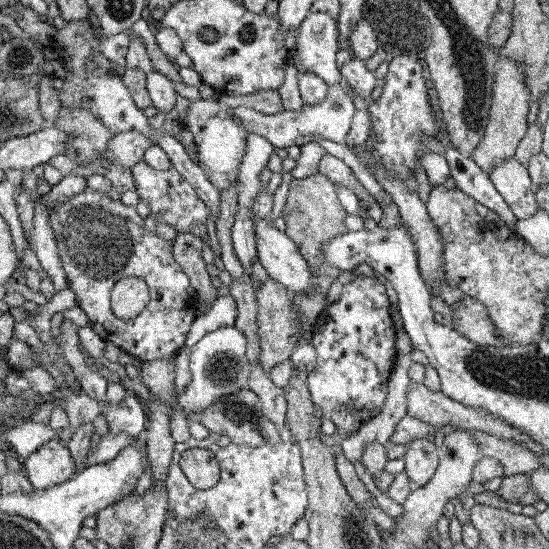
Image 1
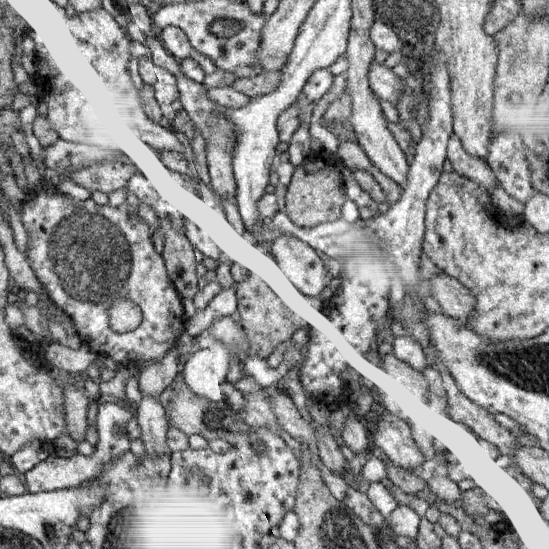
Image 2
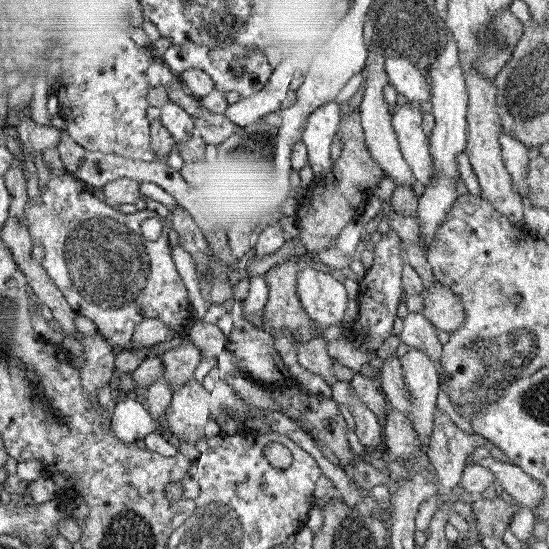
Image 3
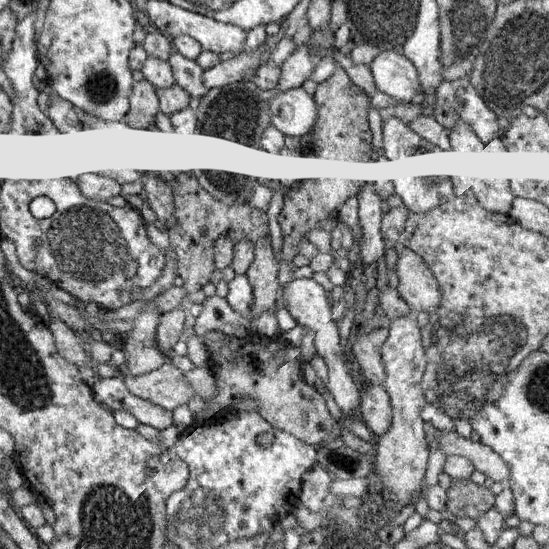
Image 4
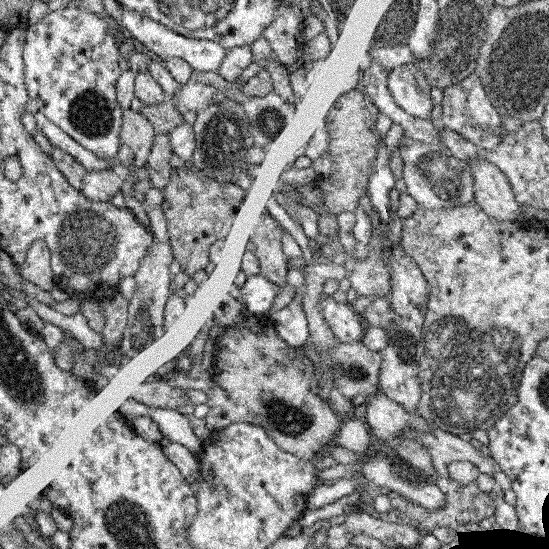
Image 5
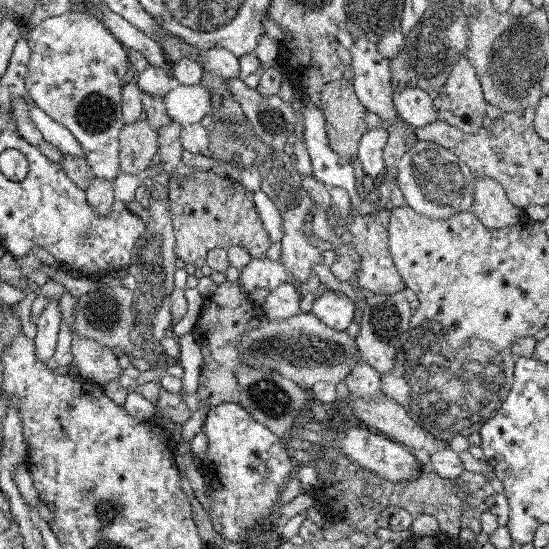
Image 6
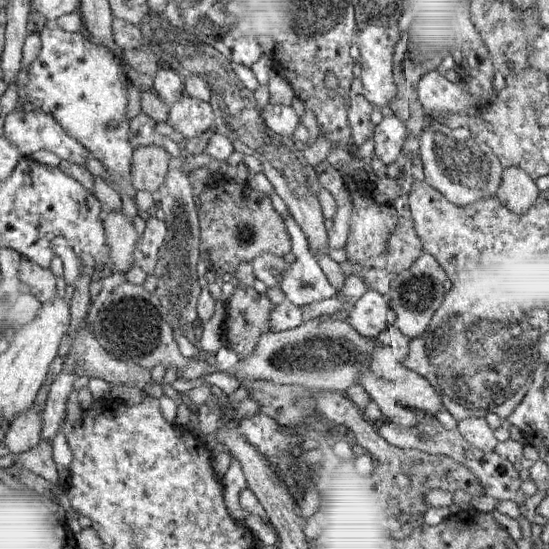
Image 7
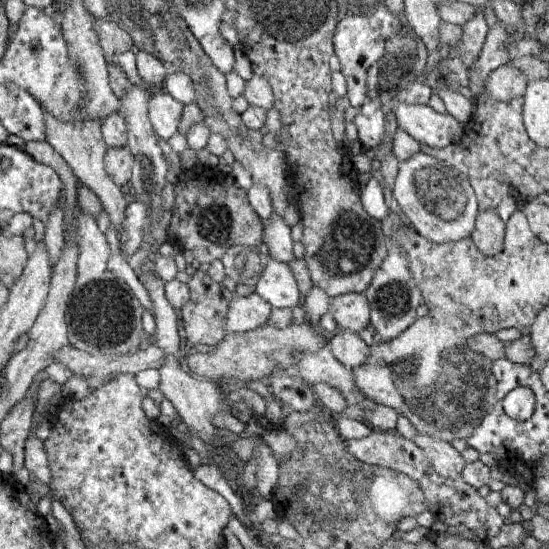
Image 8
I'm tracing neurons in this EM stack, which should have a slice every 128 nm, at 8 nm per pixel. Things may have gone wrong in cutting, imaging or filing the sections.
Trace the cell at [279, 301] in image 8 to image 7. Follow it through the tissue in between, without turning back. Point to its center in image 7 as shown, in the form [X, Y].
[304, 284]

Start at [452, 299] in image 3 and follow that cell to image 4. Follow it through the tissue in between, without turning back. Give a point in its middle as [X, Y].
[416, 285]

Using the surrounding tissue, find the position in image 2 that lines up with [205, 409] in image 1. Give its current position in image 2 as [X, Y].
[201, 422]

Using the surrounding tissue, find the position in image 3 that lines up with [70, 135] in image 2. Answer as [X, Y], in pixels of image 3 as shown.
[91, 141]

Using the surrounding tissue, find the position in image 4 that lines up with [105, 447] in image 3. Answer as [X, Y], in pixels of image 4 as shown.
[85, 421]

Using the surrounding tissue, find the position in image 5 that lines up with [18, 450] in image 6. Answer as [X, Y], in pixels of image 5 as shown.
[11, 450]

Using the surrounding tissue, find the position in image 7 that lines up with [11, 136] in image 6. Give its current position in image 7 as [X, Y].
[28, 154]

